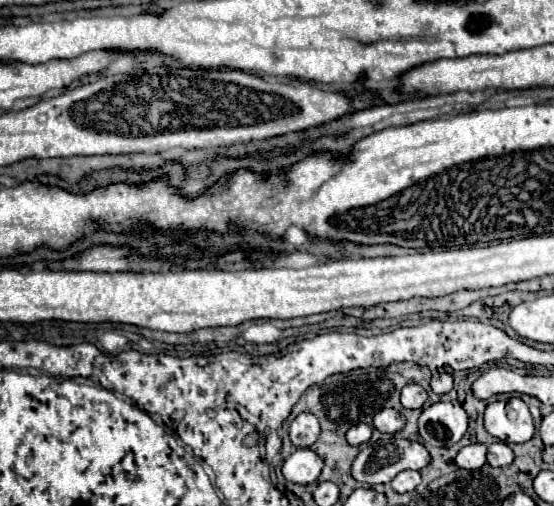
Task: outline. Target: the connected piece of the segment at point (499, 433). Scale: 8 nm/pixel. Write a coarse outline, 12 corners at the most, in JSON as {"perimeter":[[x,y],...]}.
{"perimeter":[[521,398],[487,404],[485,430],[505,444],[533,438]]}

